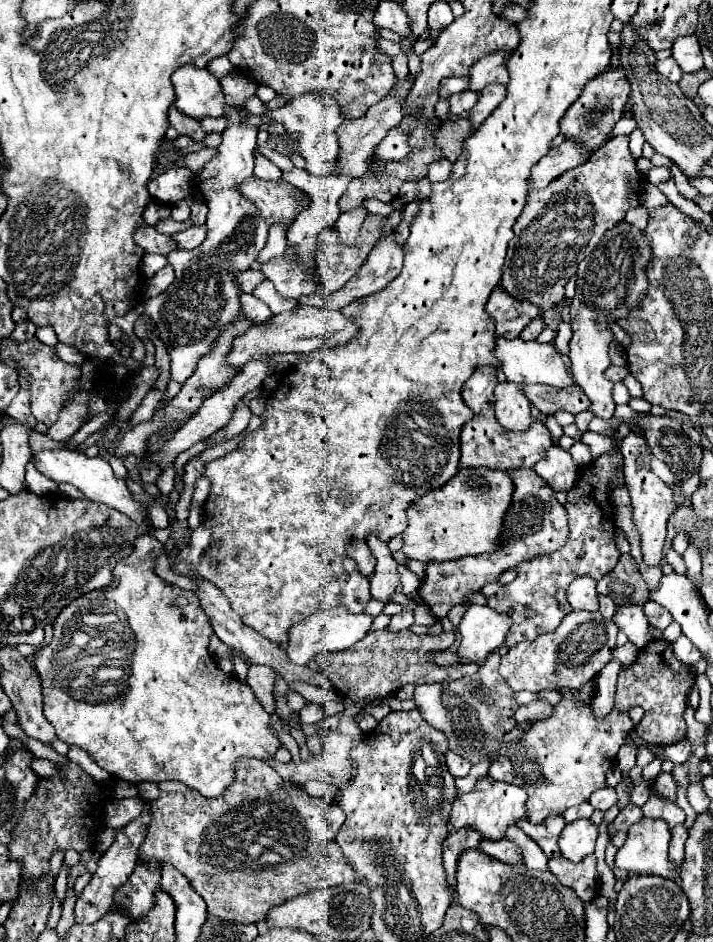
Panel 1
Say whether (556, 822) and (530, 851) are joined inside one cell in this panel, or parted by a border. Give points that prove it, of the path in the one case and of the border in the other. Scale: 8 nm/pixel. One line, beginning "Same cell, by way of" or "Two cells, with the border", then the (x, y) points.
Two cells, with the border (517, 824), (519, 829), (522, 829), (531, 839), (537, 842), (537, 845), (541, 847), (548, 858)

